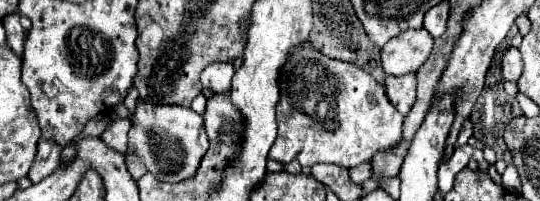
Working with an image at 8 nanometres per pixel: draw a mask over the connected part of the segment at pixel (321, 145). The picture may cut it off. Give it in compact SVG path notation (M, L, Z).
M313 48L293 50L281 66L279 88L277 140L269 150L273 160L283 164L297 160L303 168L319 162L353 168L401 140L403 114L391 106L385 88L373 76L349 62L333 60Z

